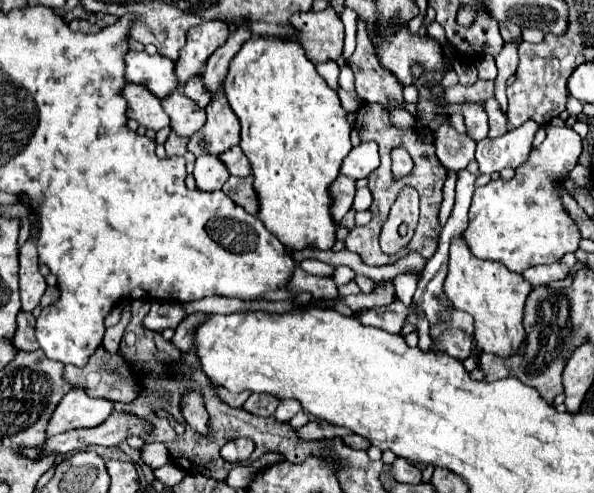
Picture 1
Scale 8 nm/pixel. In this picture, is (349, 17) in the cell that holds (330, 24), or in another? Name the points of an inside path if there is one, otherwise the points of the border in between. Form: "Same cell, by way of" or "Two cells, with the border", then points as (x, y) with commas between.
Two cells, with the border (340, 16), (345, 28), (343, 55)

